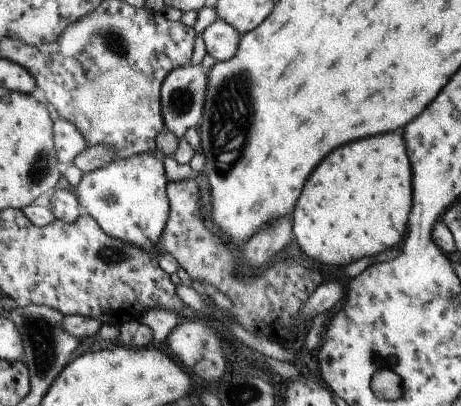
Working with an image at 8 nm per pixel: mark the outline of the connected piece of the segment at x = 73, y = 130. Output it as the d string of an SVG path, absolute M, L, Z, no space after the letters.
M70 120L54 121L54 148L62 164L70 166L74 158L88 147L88 142L84 138L86 136L82 136L82 132L78 132L78 128Z

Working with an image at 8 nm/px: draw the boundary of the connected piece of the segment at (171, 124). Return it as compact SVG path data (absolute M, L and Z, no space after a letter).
M185 65L169 72L169 76L161 87L161 109L165 130L170 130L176 138L180 139L185 136L189 128L198 128L202 120L207 84L207 70L202 65Z

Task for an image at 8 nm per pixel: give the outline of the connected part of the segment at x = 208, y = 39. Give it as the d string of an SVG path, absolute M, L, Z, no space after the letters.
M216 19L204 30L203 34L206 52L217 62L230 60L240 42L241 34L222 19Z

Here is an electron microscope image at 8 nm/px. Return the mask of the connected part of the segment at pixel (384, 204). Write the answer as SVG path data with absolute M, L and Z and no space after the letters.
M382 134L332 152L310 174L292 212L292 230L298 246L306 256L326 266L348 266L360 258L374 256L393 248L407 233L412 212L412 166L408 162L404 140L398 134Z

